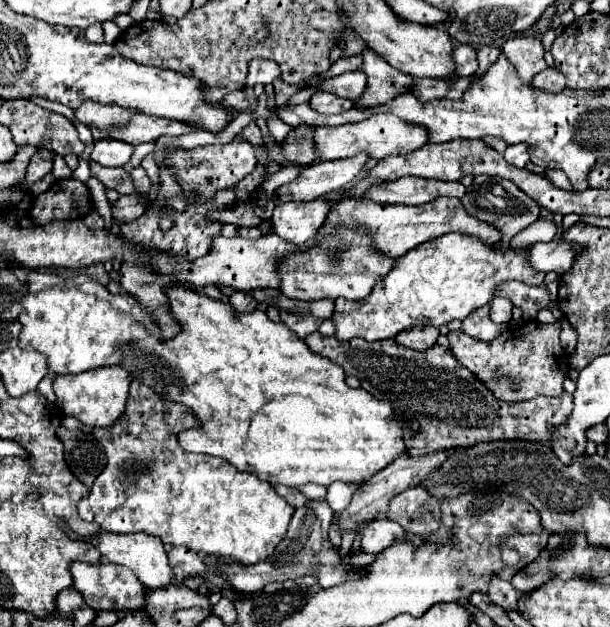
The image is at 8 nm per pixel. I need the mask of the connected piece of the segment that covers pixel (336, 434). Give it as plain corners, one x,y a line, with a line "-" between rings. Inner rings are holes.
29,270
29,274
27,274
27,294
23,294
23,298
21,298
21,306
23,306
25,312
19,316
19,322
23,324
19,344
21,344
21,348
33,348
33,350
45,354
47,362
49,362
49,370
53,374
79,374
79,372
93,370
93,368
99,368
99,366
121,364
133,378
139,378
139,382
143,386
149,386
163,400
187,406
195,414
195,418
199,420
199,426
183,430
177,436
179,446
183,450
209,454
209,456
219,456
219,458
227,460
229,464
233,464
235,468
239,468
243,472
251,472
251,474
259,476
261,480
267,480
269,484
301,486
301,484
313,482
313,484
329,486
335,480
343,480
343,482
349,482
349,484
359,484
363,480
369,480
373,474
383,470
389,462
393,462
397,456
401,456
405,452
403,434
401,434
403,426
399,424
399,420
393,420
395,410
389,406
389,402
375,400
363,388
349,388
345,384
343,368
333,364
331,360
325,360
323,356
317,356
315,352
309,352
309,346
301,338
297,338
297,334
291,332
285,324
271,322
267,318
267,314
261,312
261,310
237,316
237,312
233,312
233,308
229,304
225,304
221,300
213,300
213,298
209,298
209,296
205,296
205,294
193,290
193,288
185,288
185,286
179,286
179,284
167,288
165,294
167,294
169,310
173,312
173,318
177,320
177,324
181,324
181,332
177,336
173,336
173,340
161,340
161,328
157,328
157,322
153,320
153,316
147,316
149,312
145,312
145,308
141,308
141,302
137,302
137,298
133,294
127,294
127,292
111,294
97,278
87,276
87,274
77,274
77,276
63,278
55,272

